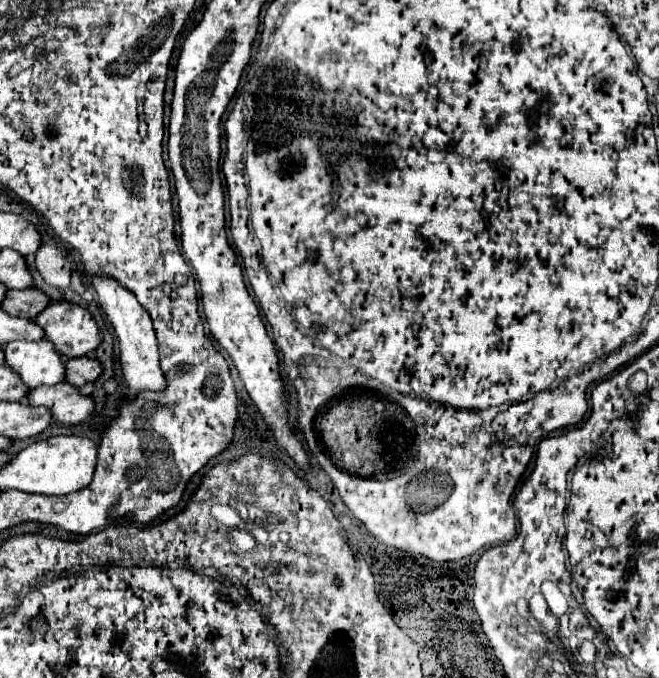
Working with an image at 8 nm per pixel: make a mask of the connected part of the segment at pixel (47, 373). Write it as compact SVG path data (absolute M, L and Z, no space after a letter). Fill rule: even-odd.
M47 339L15 341L5 347L5 363L21 375L21 381L35 389L39 385L57 385L65 379L65 363Z

